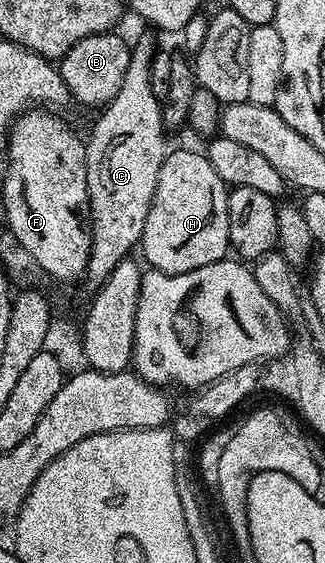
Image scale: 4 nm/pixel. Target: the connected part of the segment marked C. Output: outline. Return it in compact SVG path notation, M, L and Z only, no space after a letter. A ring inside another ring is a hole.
M148 40L131 45L130 66L118 94L99 113L92 133L86 136L86 182L92 225L92 249L86 280L99 286L110 278L118 262L129 259L142 238L146 214L158 186L158 170L166 155L162 100L150 87L154 49Z

